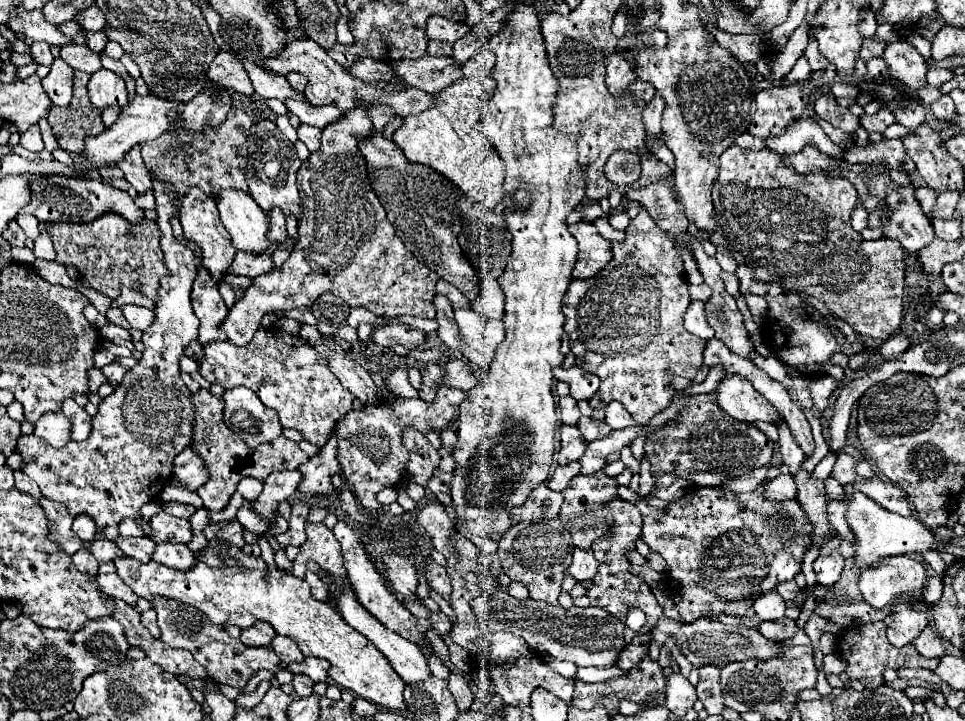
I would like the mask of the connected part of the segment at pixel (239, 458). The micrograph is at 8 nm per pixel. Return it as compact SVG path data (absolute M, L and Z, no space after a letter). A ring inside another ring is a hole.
M199 389L197 393L191 393L191 403L195 407L195 419L193 419L193 437L191 437L189 447L203 459L203 463L209 471L209 481L205 483L205 487L199 489L199 497L203 499L203 505L209 511L221 511L229 503L231 495L237 489L237 483L243 477L255 477L255 479L263 481L273 471L297 469L301 463L309 461L309 455L305 451L301 451L301 447L287 437L279 437L257 449L243 443L243 439L239 439L229 427L225 427L223 399L211 395L209 389Z

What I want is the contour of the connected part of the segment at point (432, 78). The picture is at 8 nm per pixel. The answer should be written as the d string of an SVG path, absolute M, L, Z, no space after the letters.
M425 55L419 59L403 59L391 65L407 87L419 87L427 93L437 93L463 79L461 69L453 65L451 57Z

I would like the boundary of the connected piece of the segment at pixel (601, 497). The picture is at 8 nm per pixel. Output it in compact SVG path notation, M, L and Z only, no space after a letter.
M605 473L595 475L577 475L569 481L567 489L563 491L563 505L559 511L559 521L565 531L571 533L573 545L579 549L591 549L593 541L607 535L607 527L611 527L611 519L607 519L605 503L617 497L617 481L607 477Z

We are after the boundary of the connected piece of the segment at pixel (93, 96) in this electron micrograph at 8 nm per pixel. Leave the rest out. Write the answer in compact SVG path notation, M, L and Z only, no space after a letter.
M99 69L97 73L93 73L87 89L89 89L91 103L99 109L105 109L105 107L111 107L111 105L123 107L127 103L125 81L119 75L115 75L113 71Z

